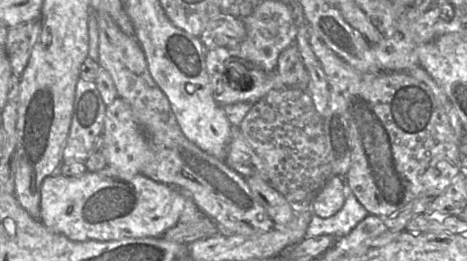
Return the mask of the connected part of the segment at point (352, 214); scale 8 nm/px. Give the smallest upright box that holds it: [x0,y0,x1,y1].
[306,191,369,238]

